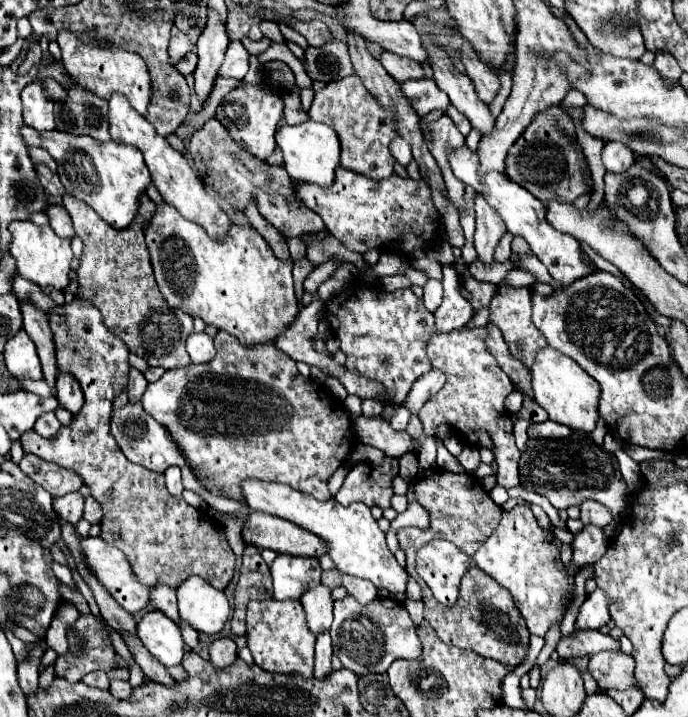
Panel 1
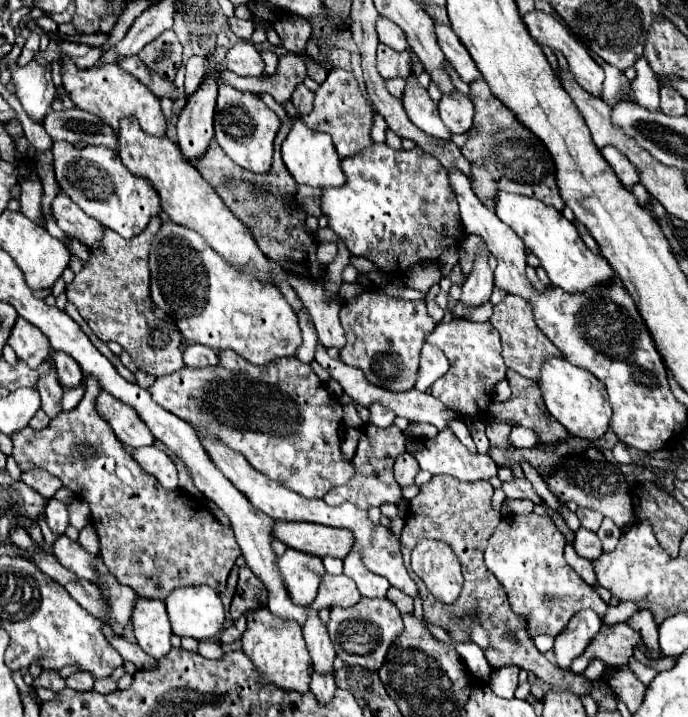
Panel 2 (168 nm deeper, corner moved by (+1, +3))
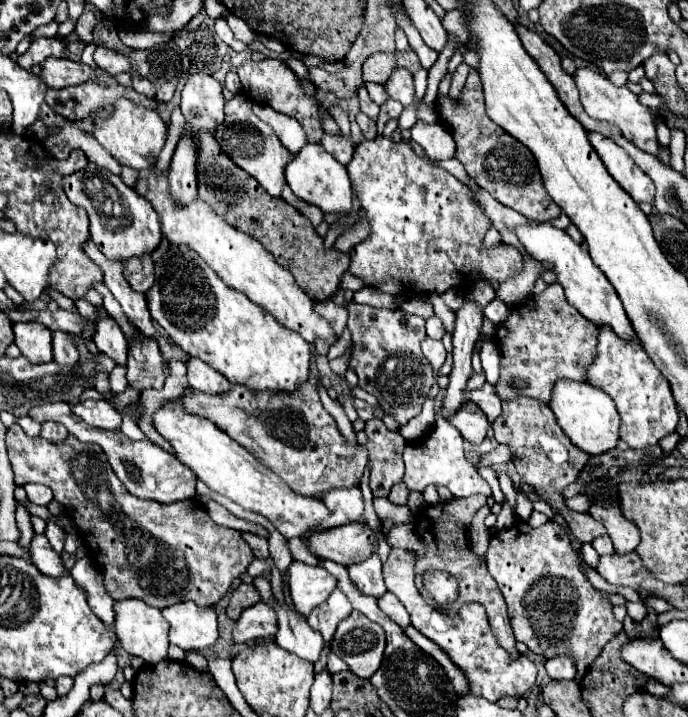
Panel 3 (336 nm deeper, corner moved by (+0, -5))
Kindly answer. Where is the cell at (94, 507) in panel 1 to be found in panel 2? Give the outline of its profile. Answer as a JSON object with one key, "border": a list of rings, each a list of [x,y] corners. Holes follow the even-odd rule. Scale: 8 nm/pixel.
{"border":[[[81,498],[73,500],[69,504],[69,518],[71,518],[71,526],[75,526],[77,530],[81,530],[83,526],[89,524],[89,516],[91,516],[91,510],[89,510],[89,504]]]}

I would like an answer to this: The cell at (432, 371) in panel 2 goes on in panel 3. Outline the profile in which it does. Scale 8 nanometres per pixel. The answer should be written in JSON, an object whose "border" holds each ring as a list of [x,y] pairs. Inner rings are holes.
{"border":[[[426,338],[422,340],[422,352],[424,356],[430,360],[432,368],[436,372],[440,372],[444,360],[446,360],[446,350],[444,350],[444,344],[440,340],[432,340],[432,338]]]}

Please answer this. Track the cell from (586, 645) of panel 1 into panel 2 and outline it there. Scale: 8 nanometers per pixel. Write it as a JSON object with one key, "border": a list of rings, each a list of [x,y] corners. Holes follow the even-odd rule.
{"border":[[[615,624],[611,626],[609,632],[599,632],[591,644],[585,648],[583,656],[577,656],[571,664],[571,670],[575,674],[581,674],[593,660],[601,660],[607,666],[617,666],[617,664],[627,664],[627,660],[633,656],[633,648],[641,646],[645,652],[645,644],[641,636],[631,630],[627,624]]]}

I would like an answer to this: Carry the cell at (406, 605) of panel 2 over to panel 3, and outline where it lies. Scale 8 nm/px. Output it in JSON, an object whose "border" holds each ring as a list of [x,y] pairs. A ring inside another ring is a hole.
{"border":[[[386,592],[382,598],[378,598],[378,606],[380,606],[380,610],[382,610],[390,620],[394,620],[398,626],[402,626],[402,628],[410,626],[410,616],[408,616],[406,608],[402,606],[402,602],[400,602],[392,592]]]}

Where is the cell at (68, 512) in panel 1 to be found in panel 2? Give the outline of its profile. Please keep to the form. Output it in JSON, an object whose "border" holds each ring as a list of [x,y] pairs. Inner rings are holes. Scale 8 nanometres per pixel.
{"border":[[[51,498],[47,502],[47,524],[49,528],[55,532],[55,534],[63,534],[69,526],[69,510],[67,510],[67,504],[57,500],[57,498]]]}

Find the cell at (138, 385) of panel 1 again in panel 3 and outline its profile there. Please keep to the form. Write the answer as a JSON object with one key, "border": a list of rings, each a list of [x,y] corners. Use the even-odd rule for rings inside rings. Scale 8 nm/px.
{"border":[[[104,316],[98,320],[94,342],[98,350],[108,354],[112,360],[116,360],[116,364],[126,364],[126,352],[128,352],[126,338],[114,318]]]}

